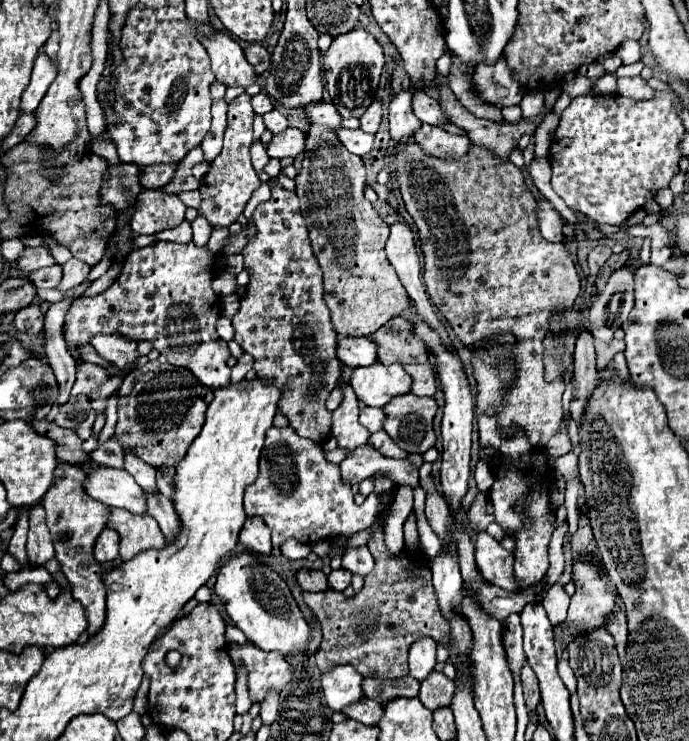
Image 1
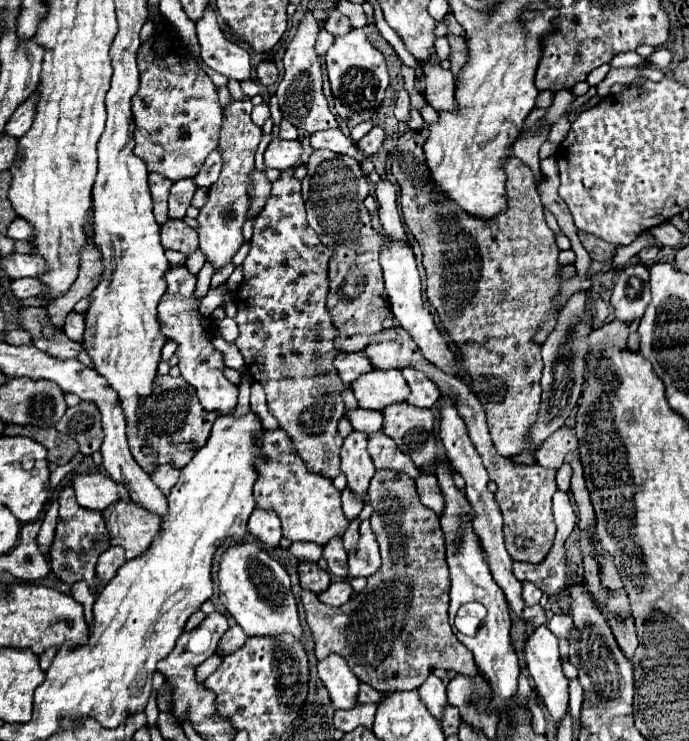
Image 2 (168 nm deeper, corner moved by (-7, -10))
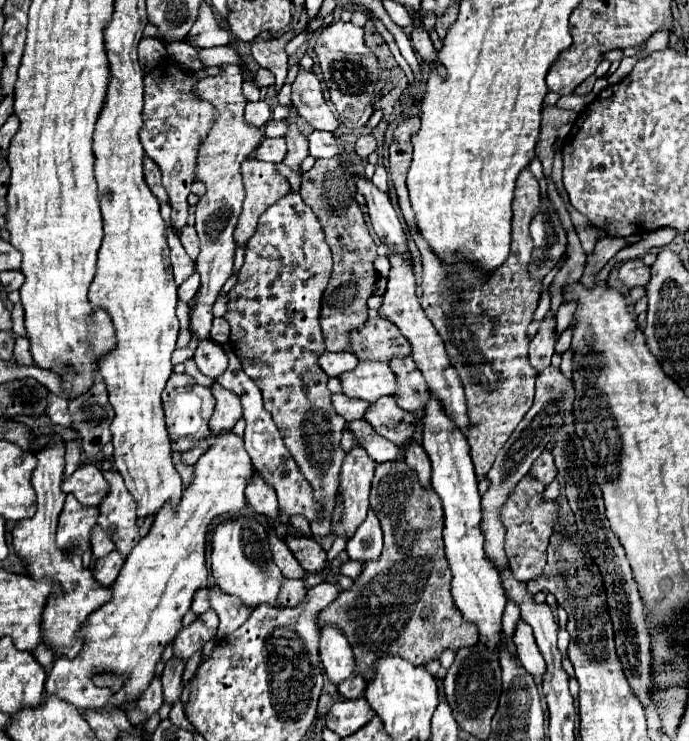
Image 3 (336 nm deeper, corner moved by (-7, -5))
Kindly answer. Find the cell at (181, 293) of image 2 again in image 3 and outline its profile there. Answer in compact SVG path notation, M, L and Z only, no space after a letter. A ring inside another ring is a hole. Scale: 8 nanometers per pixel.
M218 381L212 383L210 391L216 399L216 407L210 417L210 429L214 433L220 433L222 429L232 429L234 423L242 417L242 405L238 401L238 395L224 389Z

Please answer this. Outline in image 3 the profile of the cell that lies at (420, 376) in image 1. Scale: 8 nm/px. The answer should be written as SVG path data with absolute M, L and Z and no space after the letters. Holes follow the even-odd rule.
M412 357L394 358L388 364L396 373L398 381L398 389L394 393L396 403L406 411L416 411L426 407L430 399L430 389Z

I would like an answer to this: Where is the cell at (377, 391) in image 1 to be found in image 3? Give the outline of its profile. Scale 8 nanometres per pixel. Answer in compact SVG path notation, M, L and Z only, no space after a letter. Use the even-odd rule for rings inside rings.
M362 361L354 371L342 373L340 381L344 395L370 403L378 401L382 395L392 395L398 387L396 373L382 361Z

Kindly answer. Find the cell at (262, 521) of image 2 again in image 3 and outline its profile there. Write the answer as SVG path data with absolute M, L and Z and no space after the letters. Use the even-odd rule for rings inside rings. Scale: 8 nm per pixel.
M254 475L252 481L250 481L250 485L246 487L246 499L248 499L248 505L254 509L254 513L266 515L266 517L274 519L276 523L280 521L276 493L258 475Z

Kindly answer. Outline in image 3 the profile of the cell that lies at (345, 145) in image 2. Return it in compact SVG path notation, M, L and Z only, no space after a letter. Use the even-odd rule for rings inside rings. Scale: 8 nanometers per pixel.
M312 131L310 137L310 155L312 157L336 157L344 151L344 141L340 137L336 137L334 133L326 133L326 131Z

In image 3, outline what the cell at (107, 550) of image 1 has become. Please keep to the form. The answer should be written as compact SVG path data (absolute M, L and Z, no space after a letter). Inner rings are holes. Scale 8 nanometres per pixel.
M114 549L112 553L108 553L106 557L102 557L94 563L92 575L98 583L102 583L104 587L110 587L114 583L114 579L118 577L122 565L124 565L124 557Z

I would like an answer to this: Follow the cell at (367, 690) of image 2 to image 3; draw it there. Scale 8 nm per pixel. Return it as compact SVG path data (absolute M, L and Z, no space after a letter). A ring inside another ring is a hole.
M360 675L352 677L350 681L346 681L342 685L342 689L340 689L340 693L344 697L348 697L348 699L360 699L360 697L364 697L364 691L366 691L366 681Z

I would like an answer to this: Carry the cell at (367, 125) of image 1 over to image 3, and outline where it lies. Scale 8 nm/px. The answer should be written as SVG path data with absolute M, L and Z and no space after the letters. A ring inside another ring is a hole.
M372 133L358 137L358 141L356 141L356 153L358 153L362 159L366 159L370 153L374 153L374 149L376 149L376 139L374 139Z

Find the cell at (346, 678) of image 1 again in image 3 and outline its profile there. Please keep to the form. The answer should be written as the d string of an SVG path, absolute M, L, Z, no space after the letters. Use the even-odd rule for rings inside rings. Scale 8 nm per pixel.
M324 627L320 631L320 661L328 679L336 687L354 675L354 657L350 643L336 627Z

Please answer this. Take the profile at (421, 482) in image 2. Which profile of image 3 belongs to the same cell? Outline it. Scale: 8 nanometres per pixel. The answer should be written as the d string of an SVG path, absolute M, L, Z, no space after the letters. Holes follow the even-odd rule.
M408 443L408 447L406 447L406 463L408 463L410 469L414 469L418 473L418 479L420 479L422 487L430 489L430 475L432 475L430 459L428 459L426 451L418 443Z

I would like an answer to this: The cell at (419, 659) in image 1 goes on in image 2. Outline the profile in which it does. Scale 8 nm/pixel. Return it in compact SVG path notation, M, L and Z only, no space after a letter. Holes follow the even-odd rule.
M430 674L426 678L426 682L418 688L420 692L420 698L424 700L424 704L428 706L430 714L440 722L442 716L444 716L444 708L448 706L448 700L446 700L446 686L442 684L442 680L434 674Z

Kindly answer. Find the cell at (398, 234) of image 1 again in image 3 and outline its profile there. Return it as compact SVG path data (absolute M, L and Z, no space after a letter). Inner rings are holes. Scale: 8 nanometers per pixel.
M376 165L376 173L374 173L374 177L372 177L372 183L374 183L380 191L388 193L388 173L386 173L384 165Z

